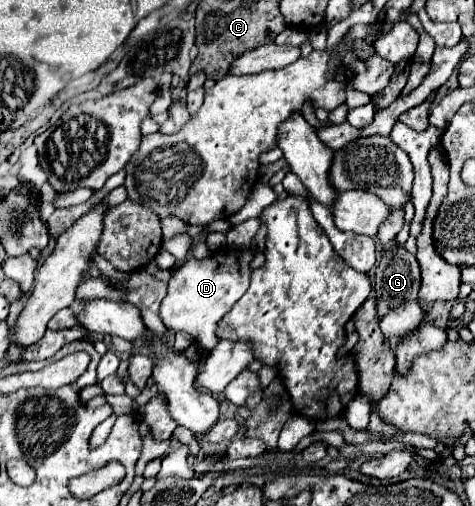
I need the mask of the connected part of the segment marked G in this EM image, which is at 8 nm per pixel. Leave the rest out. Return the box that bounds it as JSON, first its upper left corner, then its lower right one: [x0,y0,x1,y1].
[374,241,422,319]

